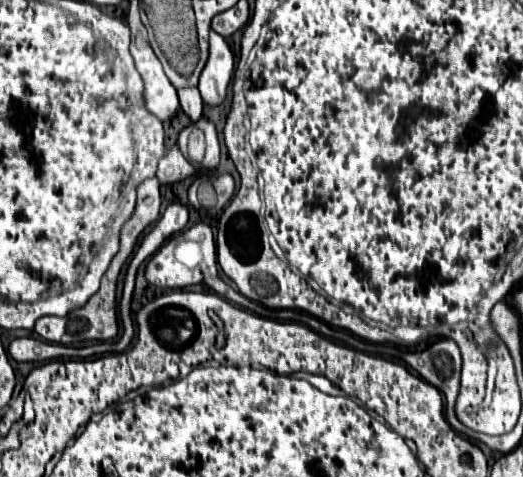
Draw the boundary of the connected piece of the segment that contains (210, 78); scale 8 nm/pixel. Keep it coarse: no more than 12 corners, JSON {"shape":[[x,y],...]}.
{"shape":[[211,29],[209,59],[199,77],[203,101],[225,99],[233,53]]}

